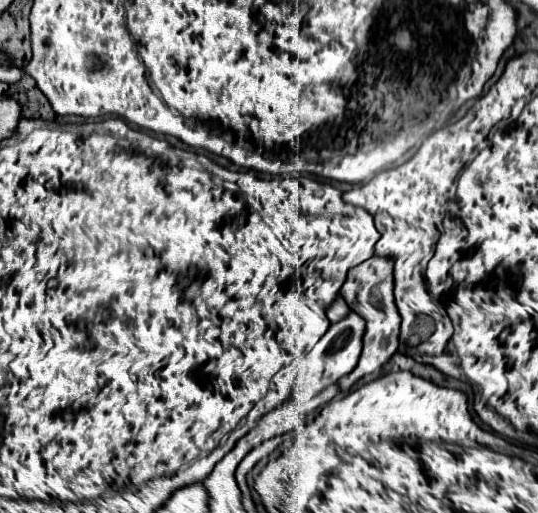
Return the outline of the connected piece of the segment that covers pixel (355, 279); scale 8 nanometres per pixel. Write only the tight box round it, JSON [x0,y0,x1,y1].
[337,257,401,391]

